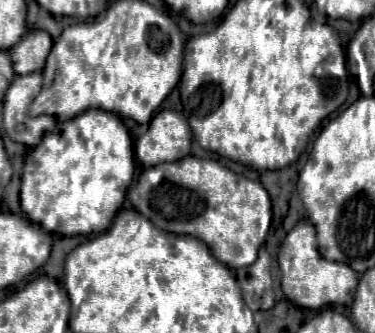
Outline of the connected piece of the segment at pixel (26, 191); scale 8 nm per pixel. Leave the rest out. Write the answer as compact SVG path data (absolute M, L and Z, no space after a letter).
M85 111L57 125L25 158L21 177L21 209L25 215L49 233L57 235L91 235L109 229L115 213L125 201L127 187L135 173L133 140L123 121L109 111Z

